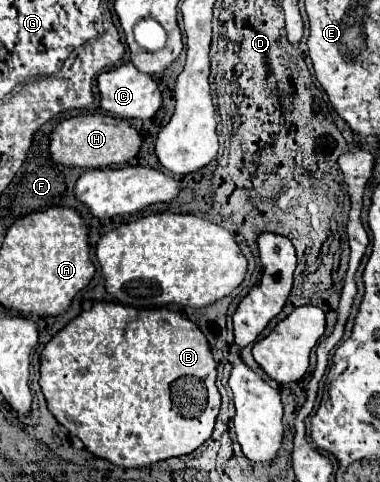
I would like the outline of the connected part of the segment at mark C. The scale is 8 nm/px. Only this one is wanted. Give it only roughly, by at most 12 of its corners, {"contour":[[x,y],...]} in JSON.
{"contour":[[131,63],[97,77],[101,109],[151,119],[161,91]]}

